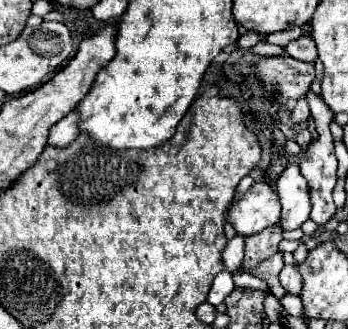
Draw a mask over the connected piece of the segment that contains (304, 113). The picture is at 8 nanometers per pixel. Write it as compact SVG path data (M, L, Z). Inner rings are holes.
M300 98L296 102L296 108L292 110L292 122L300 124L300 122L308 120L308 116L310 116L310 110L308 110L308 104L306 104L306 98Z

